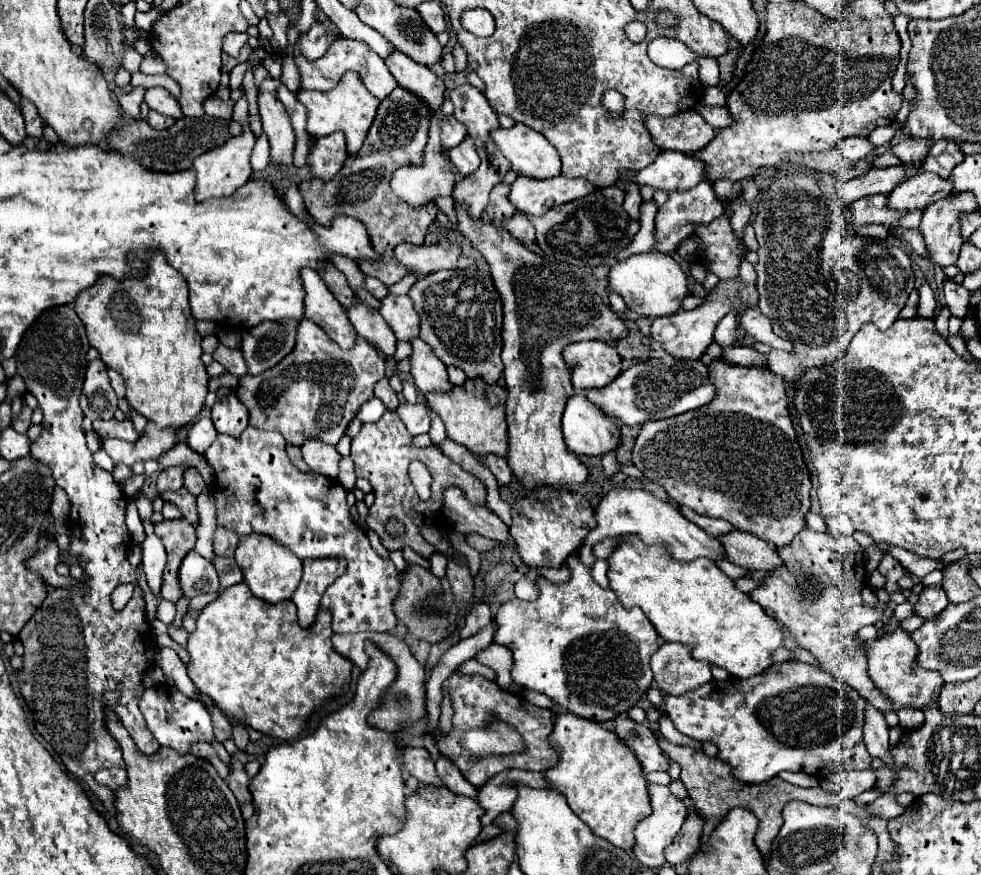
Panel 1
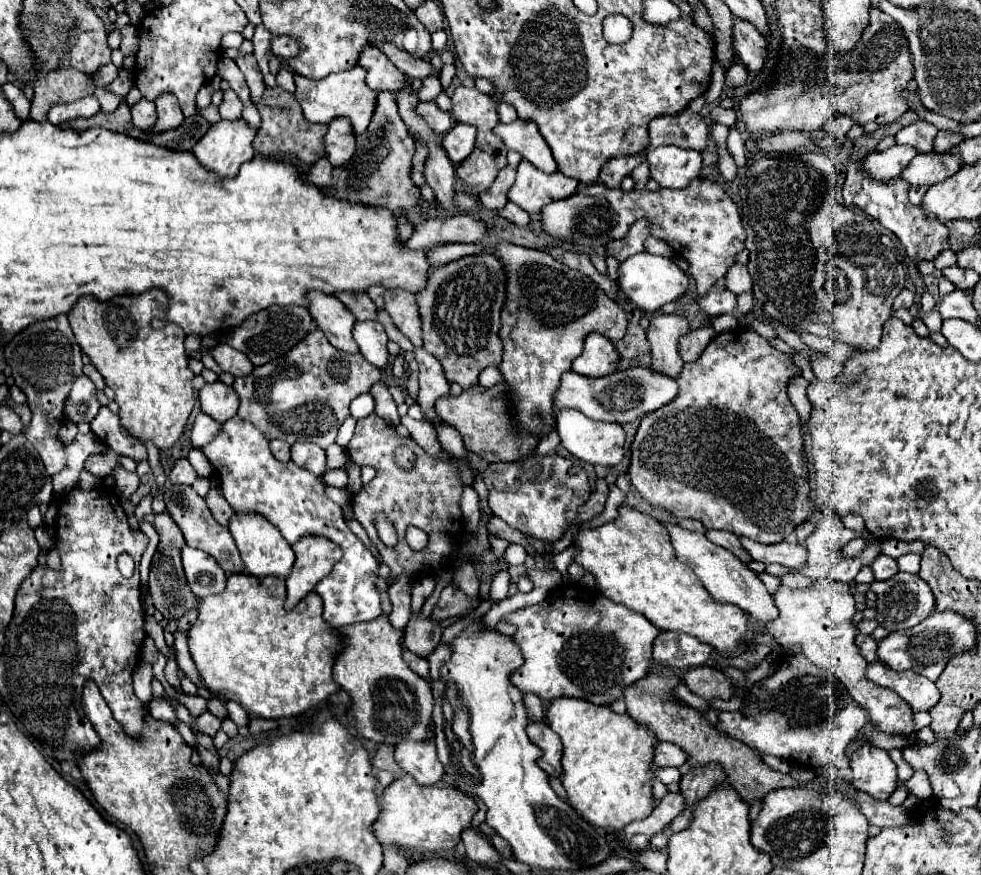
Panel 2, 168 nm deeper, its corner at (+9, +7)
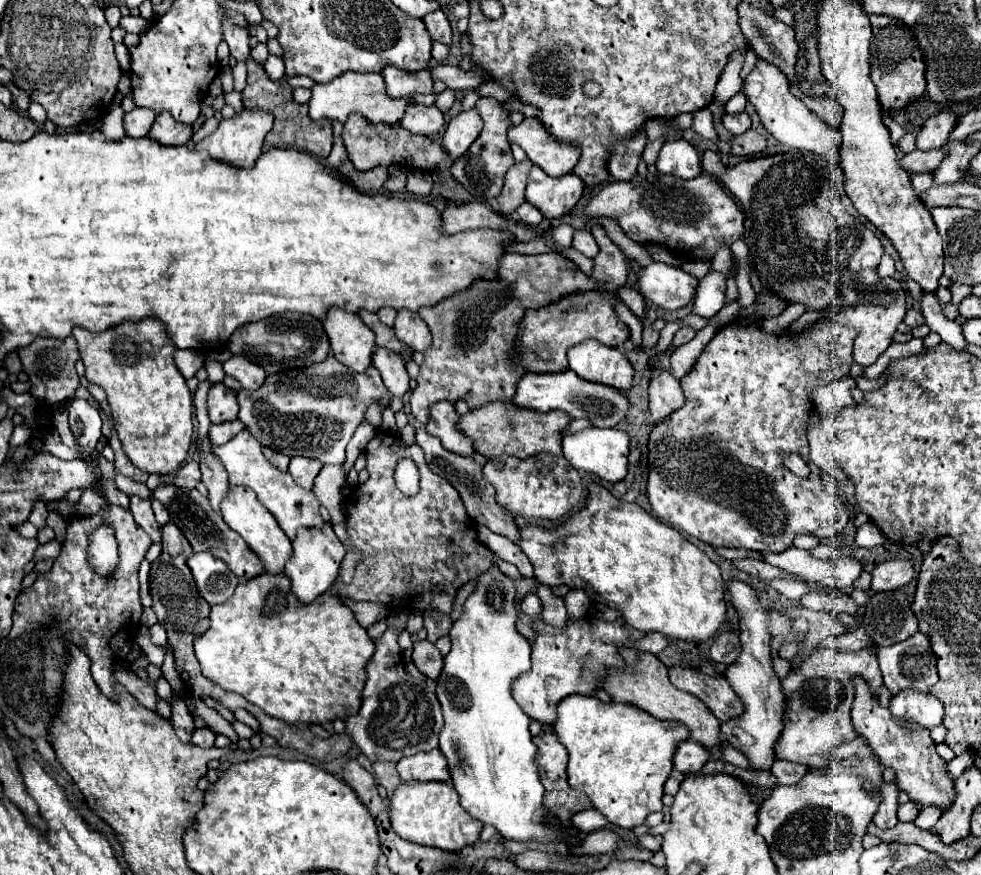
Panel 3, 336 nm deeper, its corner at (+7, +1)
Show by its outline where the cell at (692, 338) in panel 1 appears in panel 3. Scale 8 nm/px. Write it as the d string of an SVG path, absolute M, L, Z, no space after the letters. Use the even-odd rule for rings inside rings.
M668 370L652 376L648 392L650 392L650 414L656 424L666 420L672 412L682 408L684 404L680 382Z

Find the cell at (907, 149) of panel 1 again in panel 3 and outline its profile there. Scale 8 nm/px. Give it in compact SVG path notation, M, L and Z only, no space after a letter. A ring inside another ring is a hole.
M942 110L936 116L930 116L918 130L918 136L916 136L918 150L942 148L948 142L948 136L956 122L958 122L958 116L950 110Z

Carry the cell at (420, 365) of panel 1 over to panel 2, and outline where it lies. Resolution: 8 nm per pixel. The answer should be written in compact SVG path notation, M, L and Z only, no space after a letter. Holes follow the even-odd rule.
M424 348L414 350L416 362L418 362L418 374L420 374L420 394L418 394L418 404L422 412L426 414L428 420L438 420L434 412L434 402L442 396L448 396L450 384L444 378L444 370L432 354L428 354Z

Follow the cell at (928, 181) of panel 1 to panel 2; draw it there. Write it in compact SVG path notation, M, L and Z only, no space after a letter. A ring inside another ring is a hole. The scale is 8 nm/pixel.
M918 154L910 160L910 164L902 170L900 178L908 182L910 186L932 186L938 182L944 182L952 174L956 174L960 168L960 160L952 154Z

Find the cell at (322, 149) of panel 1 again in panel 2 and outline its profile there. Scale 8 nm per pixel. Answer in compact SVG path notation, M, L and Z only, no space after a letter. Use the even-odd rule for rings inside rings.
M336 118L328 124L328 132L324 136L326 156L332 166L342 166L354 154L354 134L352 126L346 118Z

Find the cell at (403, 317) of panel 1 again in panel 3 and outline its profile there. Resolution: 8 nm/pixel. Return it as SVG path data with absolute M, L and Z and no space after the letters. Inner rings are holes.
M398 310L396 322L394 322L394 332L400 342L410 346L414 352L424 352L432 344L430 330L426 324L420 320L416 312L410 310Z

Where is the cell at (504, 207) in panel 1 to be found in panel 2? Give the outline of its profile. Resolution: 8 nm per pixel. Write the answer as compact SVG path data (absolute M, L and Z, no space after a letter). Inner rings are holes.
M506 166L504 170L500 170L500 174L492 182L492 186L478 196L480 202L482 202L482 206L488 208L488 210L500 210L500 208L504 208L506 202L508 202L506 192L514 184L514 176L516 176L516 170L510 168L510 166Z

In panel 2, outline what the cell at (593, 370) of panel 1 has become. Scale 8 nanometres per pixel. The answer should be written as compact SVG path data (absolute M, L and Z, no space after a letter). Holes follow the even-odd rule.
M592 332L584 340L584 352L572 362L572 370L582 376L600 378L614 372L618 360L620 358L614 344L608 338Z

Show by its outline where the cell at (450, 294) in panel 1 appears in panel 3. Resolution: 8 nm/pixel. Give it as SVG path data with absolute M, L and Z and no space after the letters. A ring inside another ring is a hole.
M594 226L594 238L600 246L600 254L594 258L592 278L556 252L544 252L538 256L506 254L498 268L500 280L476 280L468 290L418 312L434 338L432 346L424 352L424 362L416 378L418 386L410 394L412 414L422 426L430 420L430 406L440 400L452 404L464 400L472 408L482 408L488 402L506 402L514 396L512 380L524 372L524 368L514 362L514 344L522 320L522 306L534 310L558 302L572 292L616 292L624 286L628 258L600 226Z

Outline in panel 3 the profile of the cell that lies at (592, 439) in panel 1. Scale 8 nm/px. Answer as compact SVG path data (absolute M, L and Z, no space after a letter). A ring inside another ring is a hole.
M586 428L578 434L566 434L564 440L564 458L578 470L592 472L608 482L622 482L628 474L628 454L630 438L626 432L616 428Z

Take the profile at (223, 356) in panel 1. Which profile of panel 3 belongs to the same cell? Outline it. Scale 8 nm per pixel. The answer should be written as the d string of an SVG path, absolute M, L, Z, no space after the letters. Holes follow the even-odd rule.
M232 356L228 362L222 364L224 372L232 378L236 378L244 390L258 390L264 380L266 380L266 372L262 370L262 366L246 360L244 356Z

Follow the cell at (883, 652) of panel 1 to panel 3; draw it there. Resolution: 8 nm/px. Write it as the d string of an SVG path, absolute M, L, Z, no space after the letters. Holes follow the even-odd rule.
M906 690L892 698L890 712L900 722L914 722L914 724L930 730L930 728L942 724L944 706L938 698L934 698L930 694Z

